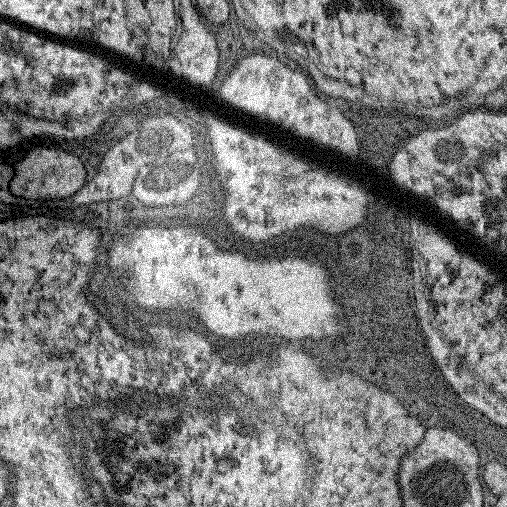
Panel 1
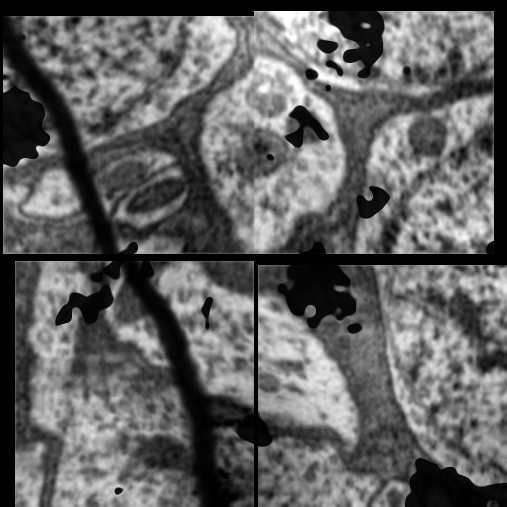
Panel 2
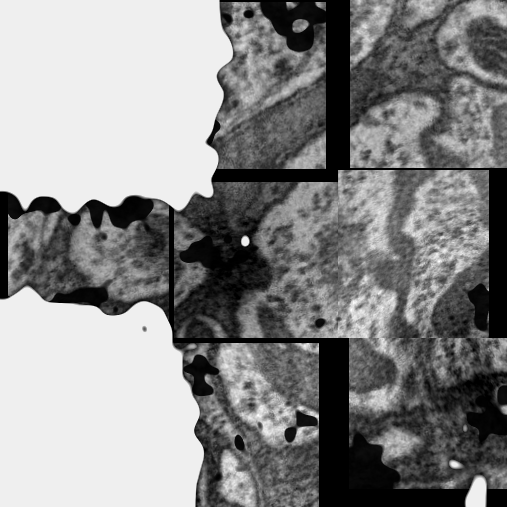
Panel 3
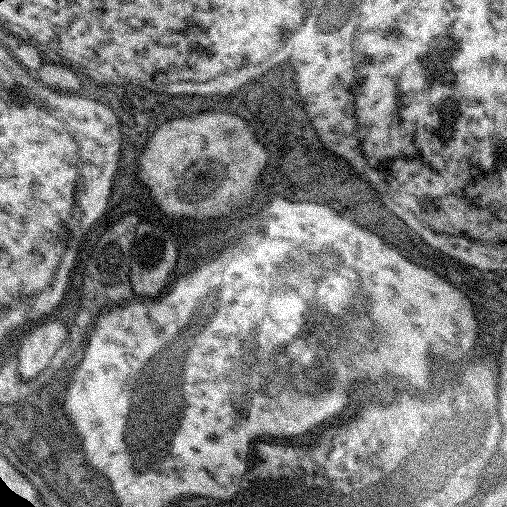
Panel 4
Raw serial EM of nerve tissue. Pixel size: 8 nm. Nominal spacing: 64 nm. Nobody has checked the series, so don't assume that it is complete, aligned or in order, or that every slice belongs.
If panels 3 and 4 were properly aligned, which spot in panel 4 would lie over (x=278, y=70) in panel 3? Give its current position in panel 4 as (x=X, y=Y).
(x=426, y=212)

